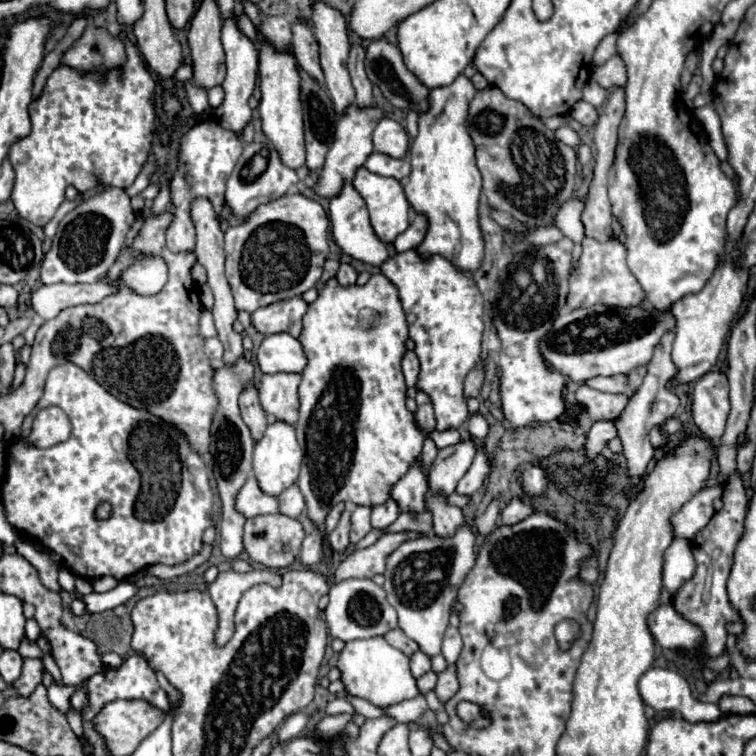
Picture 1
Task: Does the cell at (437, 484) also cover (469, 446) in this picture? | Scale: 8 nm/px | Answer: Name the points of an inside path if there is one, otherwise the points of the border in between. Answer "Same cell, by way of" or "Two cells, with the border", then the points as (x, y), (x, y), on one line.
Same cell, by way of (449, 467)

